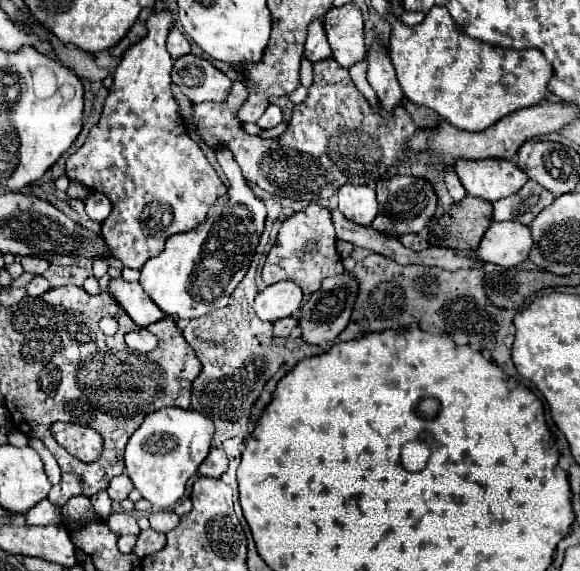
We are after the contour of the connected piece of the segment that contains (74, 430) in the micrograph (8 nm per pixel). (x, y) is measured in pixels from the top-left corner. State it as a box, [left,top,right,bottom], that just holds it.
[50,423,104,463]

